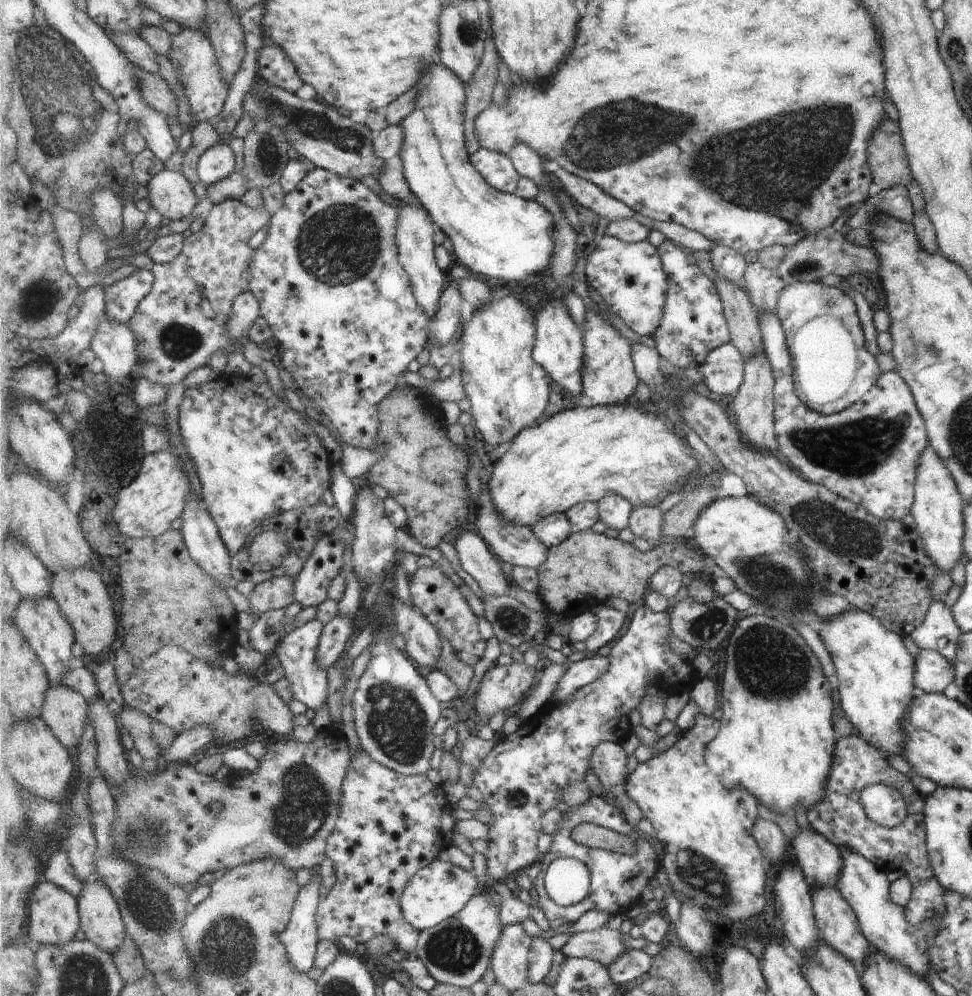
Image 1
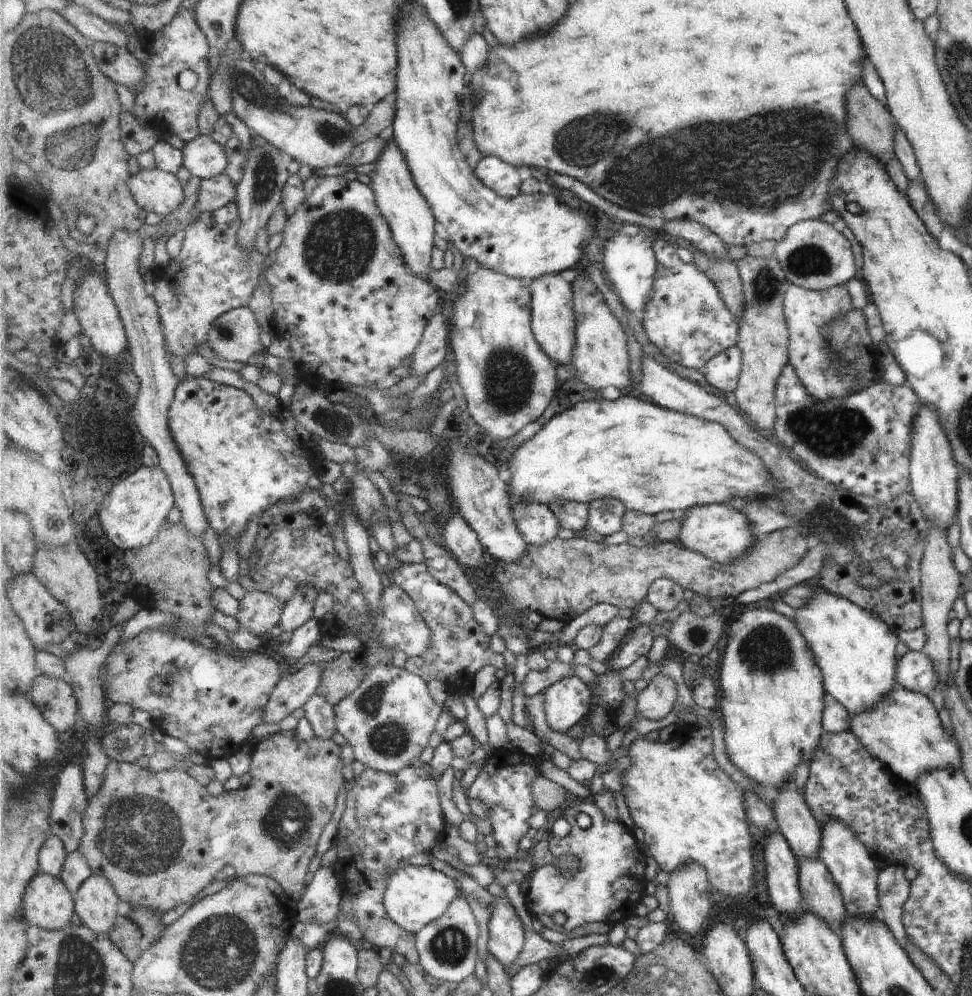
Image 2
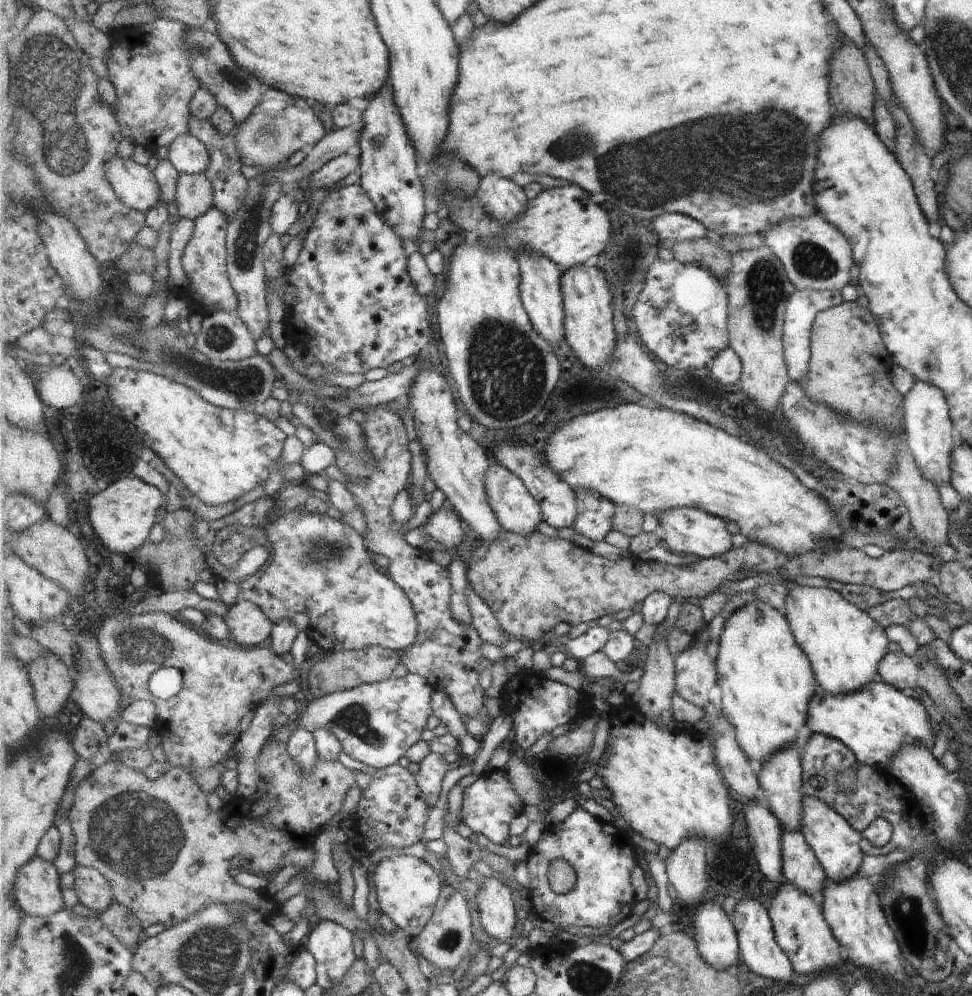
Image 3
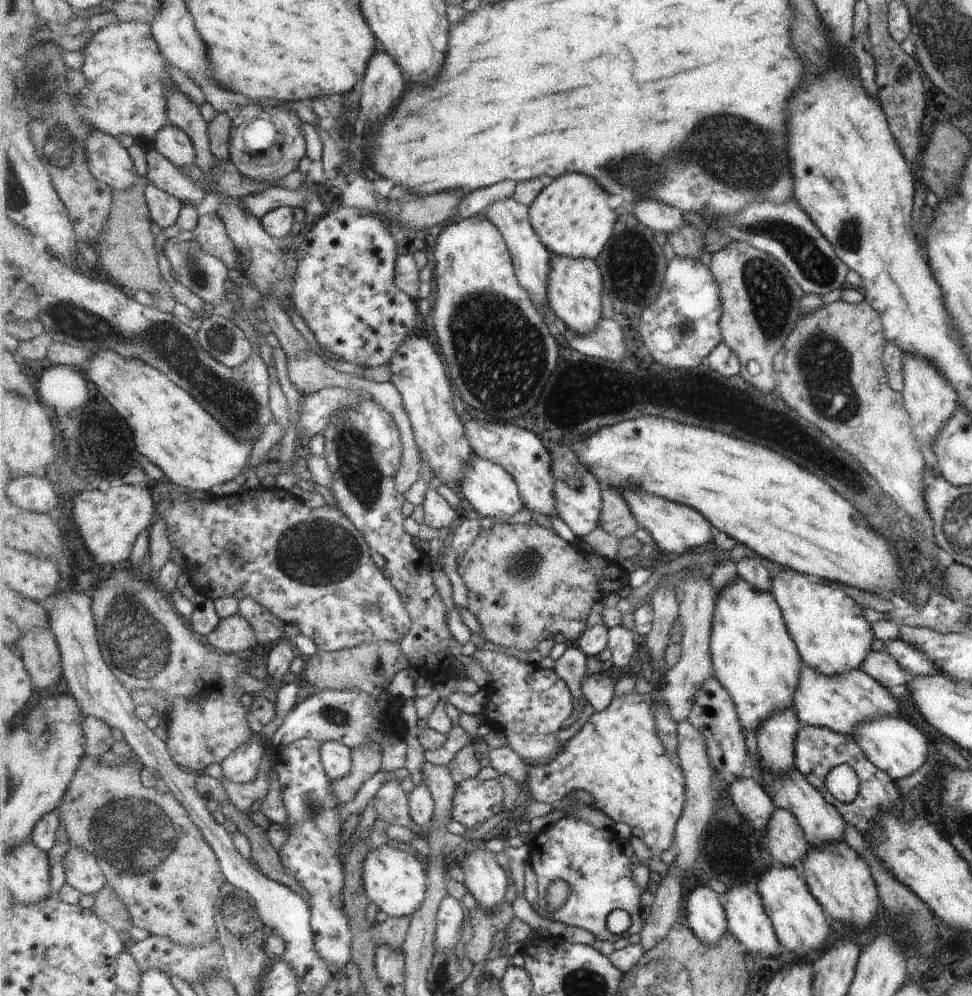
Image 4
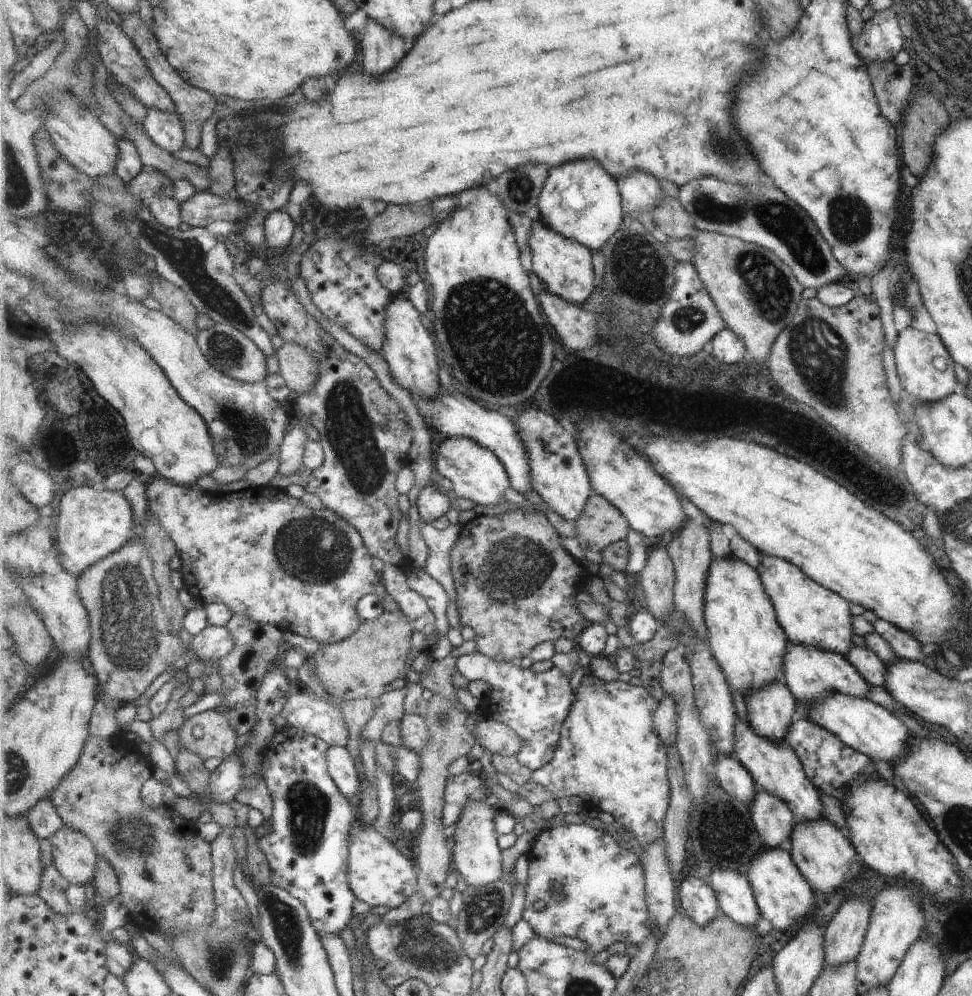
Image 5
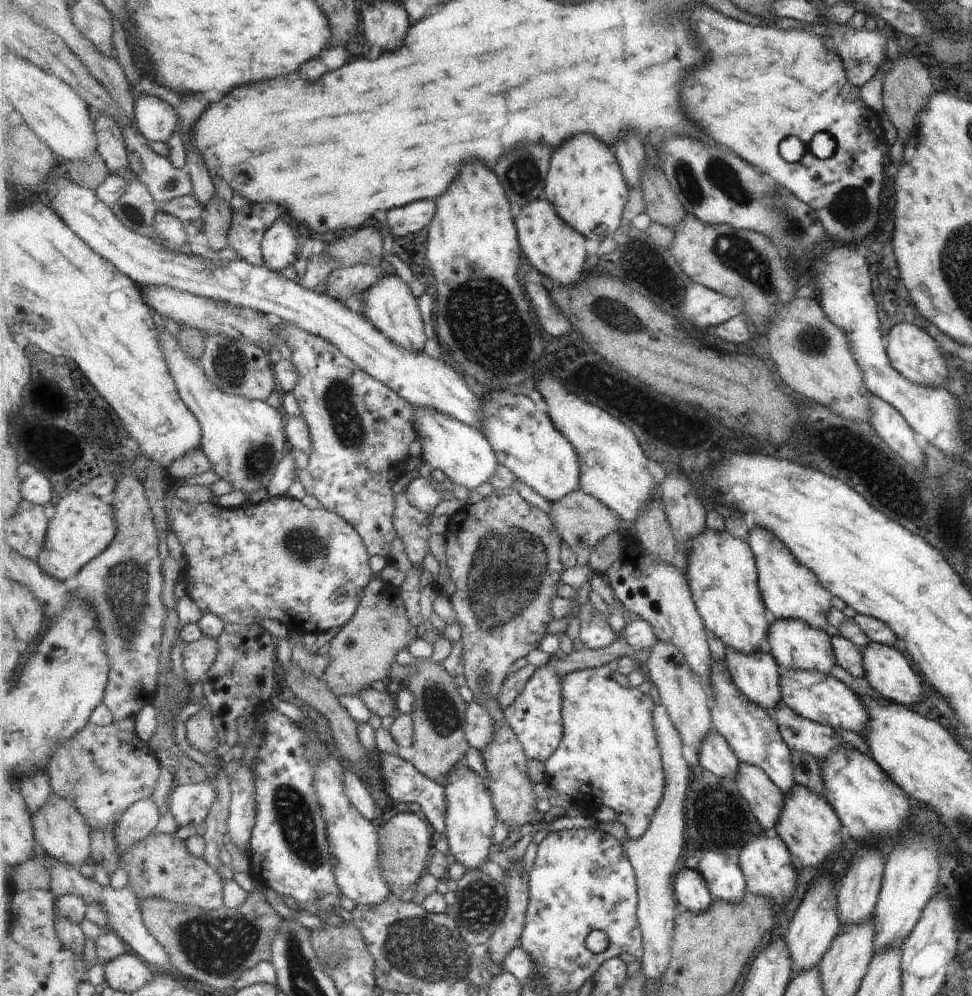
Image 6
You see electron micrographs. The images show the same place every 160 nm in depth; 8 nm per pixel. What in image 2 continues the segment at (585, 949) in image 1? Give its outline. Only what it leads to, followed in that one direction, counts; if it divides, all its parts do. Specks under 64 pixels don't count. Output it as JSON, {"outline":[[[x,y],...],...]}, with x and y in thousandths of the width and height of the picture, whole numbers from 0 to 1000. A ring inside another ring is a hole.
{"outline":[[[538,928],[540,932],[540,950],[533,960],[533,966],[530,967],[525,973],[522,973],[522,978],[528,982],[529,977],[534,973],[537,973],[540,969],[547,969],[548,967],[559,964],[559,962],[576,962],[574,958],[576,955],[575,950],[571,950],[571,947],[565,947],[561,942],[557,942],[551,932],[543,932]]]}

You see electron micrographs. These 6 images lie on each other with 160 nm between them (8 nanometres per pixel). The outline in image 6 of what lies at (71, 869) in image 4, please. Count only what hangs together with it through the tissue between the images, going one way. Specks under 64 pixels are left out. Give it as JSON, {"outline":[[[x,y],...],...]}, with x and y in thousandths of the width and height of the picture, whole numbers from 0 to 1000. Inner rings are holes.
{"outline":[[[55,795],[51,802],[33,819],[38,847],[44,850],[48,857],[78,870],[95,859],[94,829],[74,803],[66,802],[62,797]]]}

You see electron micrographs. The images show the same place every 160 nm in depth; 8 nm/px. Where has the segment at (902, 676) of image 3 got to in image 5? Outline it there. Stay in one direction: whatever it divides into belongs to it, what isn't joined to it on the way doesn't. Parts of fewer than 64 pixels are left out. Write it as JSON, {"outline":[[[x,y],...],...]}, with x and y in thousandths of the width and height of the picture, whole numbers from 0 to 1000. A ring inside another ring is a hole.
{"outline":[[[876,648],[866,659],[883,675],[883,678],[895,689],[908,689],[909,665],[890,650]]]}

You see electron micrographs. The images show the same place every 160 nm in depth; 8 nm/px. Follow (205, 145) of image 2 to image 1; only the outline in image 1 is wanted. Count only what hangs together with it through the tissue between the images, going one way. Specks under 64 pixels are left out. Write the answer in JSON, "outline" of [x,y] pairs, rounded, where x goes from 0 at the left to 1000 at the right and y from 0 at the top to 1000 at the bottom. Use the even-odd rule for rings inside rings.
{"outline":[[[223,143],[205,158],[203,175],[212,188],[234,179],[242,171],[242,155],[233,144]]]}

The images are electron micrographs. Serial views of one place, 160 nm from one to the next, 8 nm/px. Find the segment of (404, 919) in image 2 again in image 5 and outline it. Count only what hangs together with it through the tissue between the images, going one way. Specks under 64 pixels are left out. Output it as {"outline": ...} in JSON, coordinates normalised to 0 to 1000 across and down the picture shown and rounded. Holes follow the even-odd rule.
{"outline":[[[368,820],[360,829],[359,839],[360,891],[369,904],[382,911],[398,910],[402,914],[417,908],[431,894],[430,870],[419,859],[415,859],[402,843],[392,839],[383,827],[376,829]]]}

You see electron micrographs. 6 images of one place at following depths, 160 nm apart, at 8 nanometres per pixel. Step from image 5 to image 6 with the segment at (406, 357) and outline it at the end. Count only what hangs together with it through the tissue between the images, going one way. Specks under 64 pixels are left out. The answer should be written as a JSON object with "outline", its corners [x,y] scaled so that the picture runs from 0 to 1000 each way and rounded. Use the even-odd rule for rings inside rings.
{"outline":[[[394,276],[377,291],[374,317],[391,332],[394,332],[406,345],[422,352],[435,353],[437,349],[437,327],[430,299],[423,295],[423,289],[410,276]]]}

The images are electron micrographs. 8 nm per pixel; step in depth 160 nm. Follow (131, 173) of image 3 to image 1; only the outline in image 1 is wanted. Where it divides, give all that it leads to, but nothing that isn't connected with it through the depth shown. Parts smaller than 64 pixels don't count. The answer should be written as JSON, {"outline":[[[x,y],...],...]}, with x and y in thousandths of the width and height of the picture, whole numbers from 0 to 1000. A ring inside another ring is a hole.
{"outline":[[[167,171],[152,186],[154,205],[162,213],[174,221],[199,220],[199,209],[203,207],[203,197],[199,186],[190,181],[187,174]]]}

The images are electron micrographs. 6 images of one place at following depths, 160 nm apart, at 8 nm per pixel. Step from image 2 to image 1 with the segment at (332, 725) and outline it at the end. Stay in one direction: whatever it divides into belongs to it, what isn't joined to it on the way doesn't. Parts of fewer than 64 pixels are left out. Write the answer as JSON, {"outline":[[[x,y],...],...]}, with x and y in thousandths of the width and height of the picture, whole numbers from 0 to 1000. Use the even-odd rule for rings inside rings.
{"outline":[[[322,621],[295,637],[283,651],[284,659],[293,677],[292,681],[298,687],[302,701],[324,715],[329,714],[335,708],[340,692],[337,672],[329,667],[327,661],[327,651],[332,634],[333,628],[328,622]]]}

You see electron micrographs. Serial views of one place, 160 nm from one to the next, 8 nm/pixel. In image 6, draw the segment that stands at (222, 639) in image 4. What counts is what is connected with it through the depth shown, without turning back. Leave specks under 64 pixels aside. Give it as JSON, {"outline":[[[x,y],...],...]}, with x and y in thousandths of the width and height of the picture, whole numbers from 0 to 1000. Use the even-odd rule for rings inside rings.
{"outline":[[[213,638],[190,649],[187,656],[187,671],[193,691],[208,685],[209,680],[220,668],[224,651],[223,642]]]}

